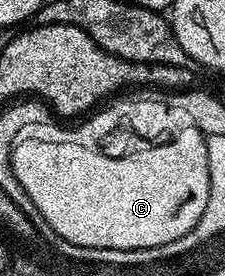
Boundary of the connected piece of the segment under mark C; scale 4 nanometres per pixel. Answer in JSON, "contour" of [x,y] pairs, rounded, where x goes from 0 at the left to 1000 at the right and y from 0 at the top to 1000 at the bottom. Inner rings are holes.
{"contour":[[[818,464],[760,504],[756,514],[720,514],[707,529],[653,529],[604,540],[578,558],[556,558],[538,572],[489,572],[462,558],[436,558],[427,543],[404,543],[387,529],[347,529],[302,514],[209,514],[196,500],[169,514],[138,514],[107,529],[102,554],[71,583],[93,652],[93,681],[124,699],[133,725],[164,746],[164,764],[191,793],[302,877],[347,891],[391,891],[400,902],[538,902],[622,906],[627,899],[698,899],[756,877],[782,877],[804,855],[822,855],[893,797],[893,768],[929,739],[929,551],[920,547],[916,496],[889,489],[862,464]]]}

